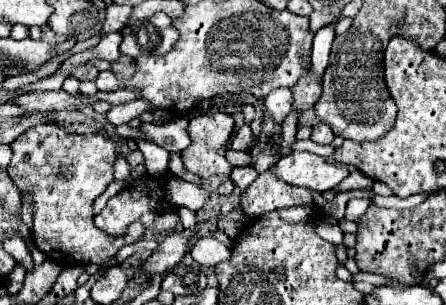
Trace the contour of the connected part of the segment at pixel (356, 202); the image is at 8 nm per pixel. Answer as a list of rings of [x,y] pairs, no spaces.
[[[350,199],[350,201],[348,201],[348,207],[346,207],[344,219],[348,219],[348,221],[358,221],[358,219],[366,213],[368,205],[370,205],[368,199]]]

